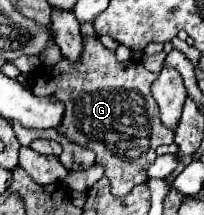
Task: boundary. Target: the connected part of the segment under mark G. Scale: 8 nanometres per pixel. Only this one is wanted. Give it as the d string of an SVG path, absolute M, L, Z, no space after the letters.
M84 37L82 43L84 43L84 49L76 63L70 63L66 57L62 57L58 63L54 63L50 67L38 67L30 79L32 89L34 89L34 95L54 97L60 103L64 103L66 111L64 111L64 117L62 117L60 125L56 127L56 131L60 131L72 143L94 151L96 165L104 167L104 175L112 183L112 193L126 195L132 187L146 183L146 179L148 179L146 171L156 159L156 153L154 153L156 147L162 143L174 141L174 133L160 121L158 105L150 95L150 85L158 75L146 71L144 65L134 59L130 59L126 65L120 65L116 61L116 55L112 51L108 51L98 37Z

